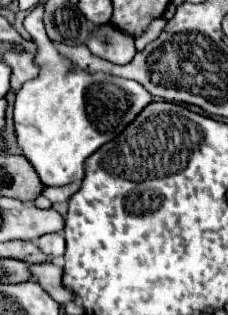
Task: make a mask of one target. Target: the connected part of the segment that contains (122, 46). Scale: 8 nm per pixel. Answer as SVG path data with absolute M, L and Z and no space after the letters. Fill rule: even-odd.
M110 25L94 27L90 31L90 39L86 41L86 45L96 57L102 57L116 65L126 65L136 55L134 41L130 39L130 35L122 35L122 31ZM102 35L106 35L104 41L102 41Z

